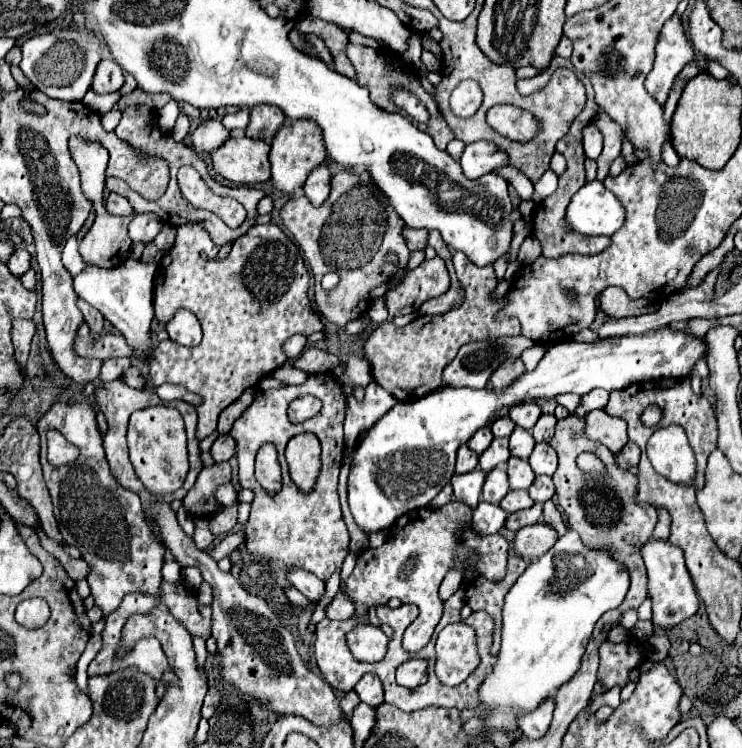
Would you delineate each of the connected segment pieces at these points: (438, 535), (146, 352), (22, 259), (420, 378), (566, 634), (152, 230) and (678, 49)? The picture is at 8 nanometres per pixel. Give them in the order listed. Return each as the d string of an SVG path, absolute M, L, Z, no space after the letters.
M452 500L442 508L418 508L404 514L394 526L394 534L380 548L366 548L358 554L354 572L342 582L340 590L354 600L354 618L358 624L346 634L346 644L352 654L364 662L376 662L384 658L386 652L386 634L370 626L366 616L372 606L385 605L390 598L398 598L403 604L416 604L420 614L410 624L404 634L404 650L418 652L422 650L442 616L442 600L438 598L438 586L444 576L454 568L456 558L462 562L463 579L470 581L480 574L474 570L476 552L468 550L462 542L462 534L468 530L472 520L472 508L466 504Z
M128 258L124 264L104 270L96 266L88 266L80 276L74 278L74 292L78 298L86 300L94 308L98 308L110 324L120 330L132 348L132 356L148 362L154 356L154 344L150 336L150 324L154 318L154 274L156 264L154 262L140 262L134 258Z
M16 248L16 252L12 254L10 262L8 262L8 270L14 276L22 276L26 270L30 268L30 254L26 248Z
M462 252L452 256L458 280L466 288L464 302L442 314L442 316L420 316L406 324L404 328L396 328L390 320L380 324L372 336L364 344L364 356L372 366L374 380L388 390L400 402L418 400L430 392L436 392L444 386L442 370L454 360L460 346L478 338L488 336L516 336L520 334L520 322L510 318L500 318L498 312L504 308L506 300L492 300L492 292L496 290L494 268L476 268Z
M568 530L558 542L540 558L530 562L524 574L510 588L504 604L504 624L502 624L502 648L498 654L498 664L494 672L488 674L484 686L478 688L480 702L490 708L486 724L508 732L516 726L516 708L530 712L540 706L540 700L546 700L556 688L566 684L580 668L586 644L592 636L592 630L600 616L608 610L614 610L622 604L630 586L628 568L618 562L608 550L594 550L580 542L580 536L574 530Z
M136 214L136 218L128 226L128 232L134 242L142 242L144 246L148 246L154 240L154 236L160 232L160 228L162 228L162 224L160 224L158 216Z
M674 14L670 20L666 20L666 24L660 30L654 68L646 78L648 92L652 92L652 96L656 96L660 104L664 104L674 78L692 60L694 60L694 48L686 36L682 18Z

